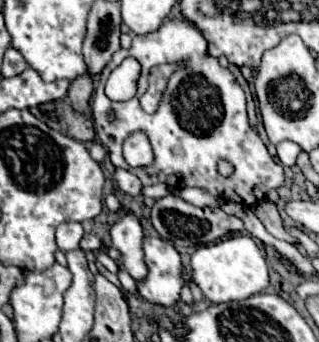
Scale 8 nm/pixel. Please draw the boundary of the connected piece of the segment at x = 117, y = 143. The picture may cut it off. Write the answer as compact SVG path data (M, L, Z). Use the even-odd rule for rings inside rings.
M183 19L167 21L155 33L135 35L129 49L119 49L111 59L111 63L101 73L101 81L95 89L91 107L97 137L109 151L111 163L115 167L129 169L131 173L135 173L143 185L163 181L171 189L201 187L219 199L233 201L245 207L251 207L257 201L261 201L267 189L279 189L283 185L285 179L283 167L271 159L263 141L247 123L243 89L229 73L229 69L223 69L215 57L207 55L207 41L189 21ZM129 55L133 55L143 67L139 77L139 91L133 99L117 103L107 99L107 95L103 93L103 85L109 73L117 65L121 65L121 61ZM175 61L189 61L189 63L171 75L159 109L153 115L145 113L139 105L139 97L149 87L147 81L149 69L161 63L175 63ZM107 113L113 113L113 119L109 119ZM135 131L145 131L151 141L155 153L155 163L151 167L133 169L123 159L121 145ZM219 161L229 161L233 165L233 175L223 177L217 169Z

